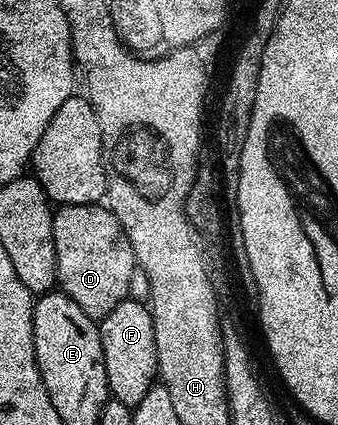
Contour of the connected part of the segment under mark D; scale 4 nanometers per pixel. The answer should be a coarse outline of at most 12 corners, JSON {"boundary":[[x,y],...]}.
{"boundary":[[104,204],[53,213],[56,281],[86,316],[129,297],[134,248]]}

